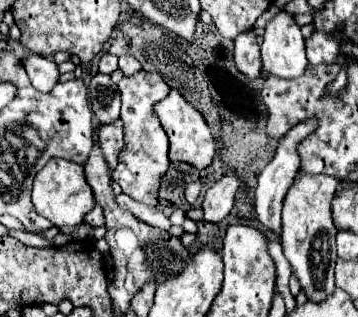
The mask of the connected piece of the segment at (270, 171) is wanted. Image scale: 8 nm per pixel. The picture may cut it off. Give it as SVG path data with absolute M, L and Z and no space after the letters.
M309 118L309 120L303 120L301 124L295 124L285 136L281 136L273 160L263 168L263 172L259 176L259 186L255 190L255 212L257 212L257 218L267 228L271 228L275 232L281 232L281 206L283 206L283 198L285 198L289 186L293 184L295 176L301 170L301 158L299 158L297 146L299 146L299 142L303 138L307 138L315 130L317 130L317 118Z

